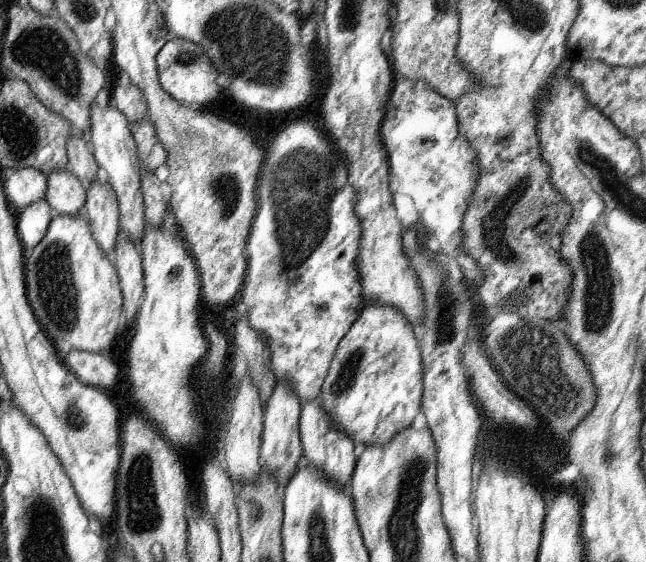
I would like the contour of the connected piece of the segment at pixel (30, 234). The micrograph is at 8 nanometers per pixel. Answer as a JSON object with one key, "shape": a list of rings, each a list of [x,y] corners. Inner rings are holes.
{"shape":[[[46,200],[33,202],[16,212],[15,232],[25,257],[31,254],[30,250],[33,250],[41,242],[41,238],[47,234],[47,226],[52,216],[53,212]]]}

